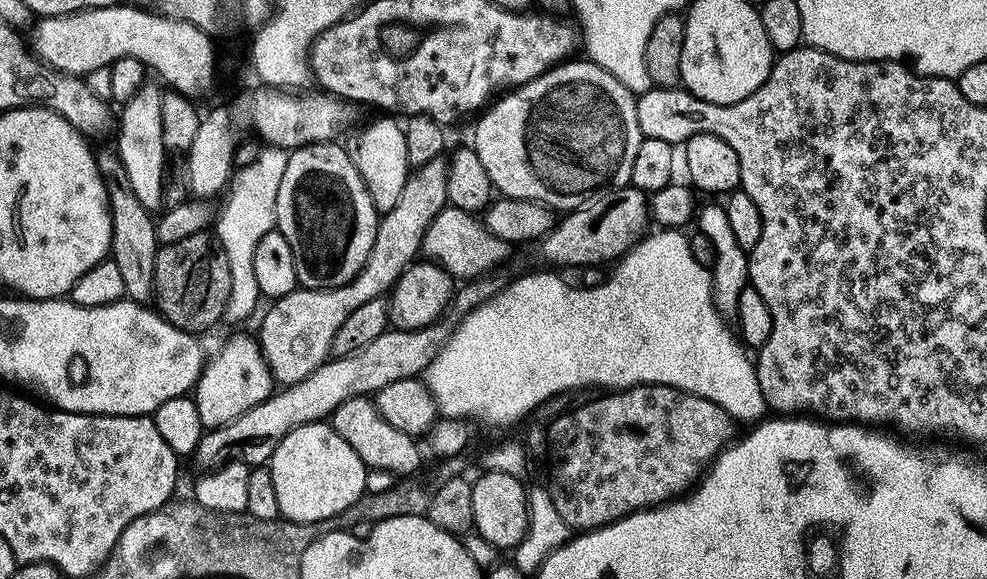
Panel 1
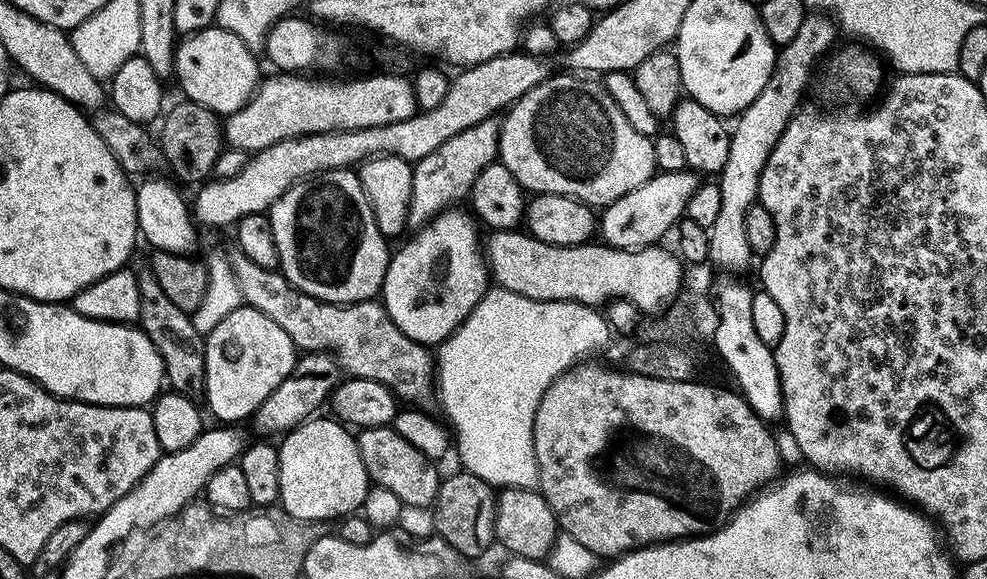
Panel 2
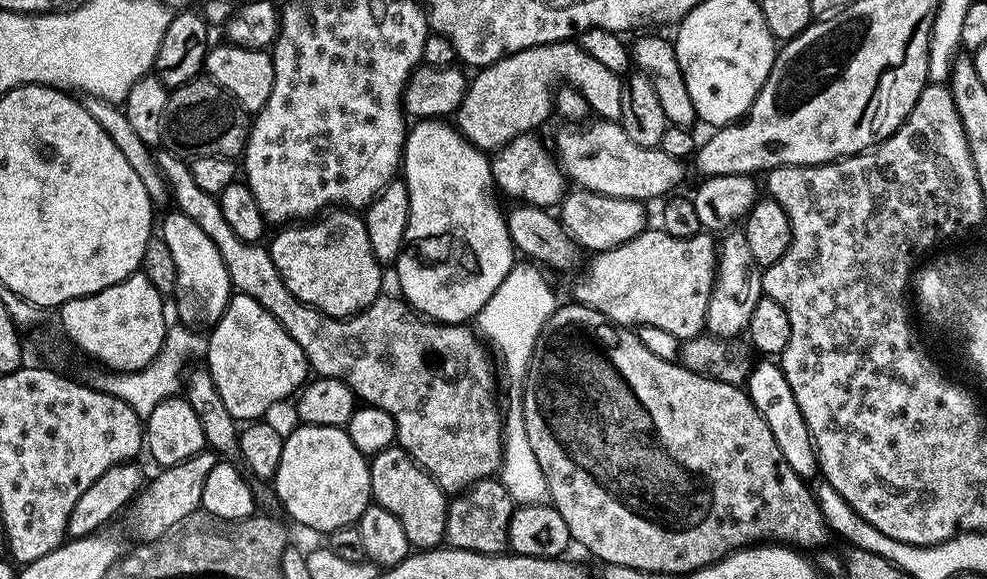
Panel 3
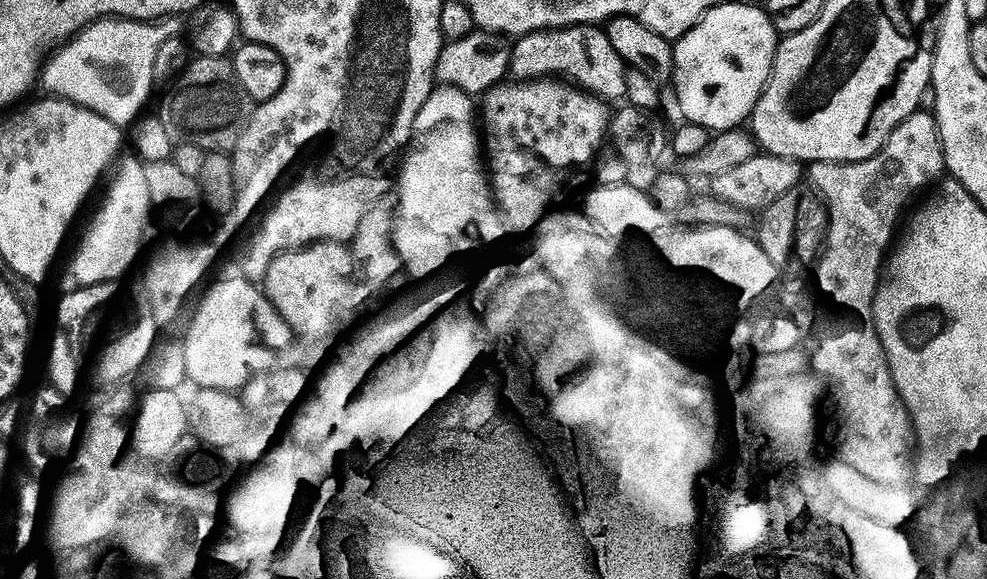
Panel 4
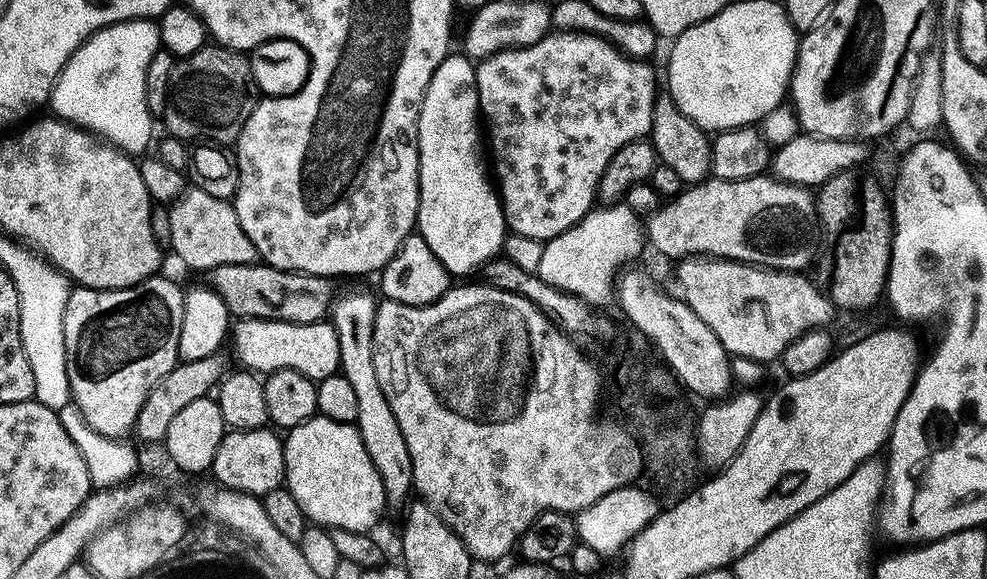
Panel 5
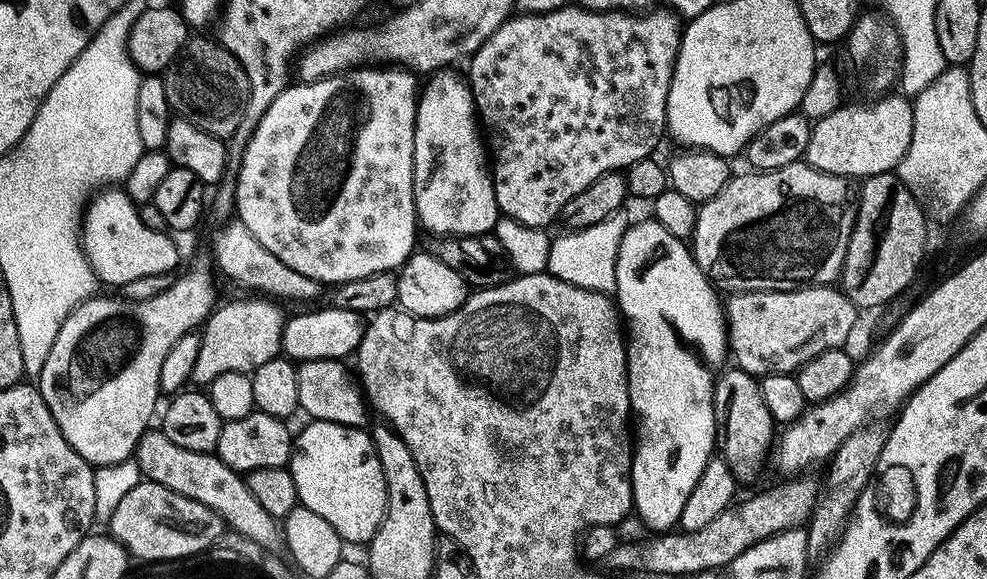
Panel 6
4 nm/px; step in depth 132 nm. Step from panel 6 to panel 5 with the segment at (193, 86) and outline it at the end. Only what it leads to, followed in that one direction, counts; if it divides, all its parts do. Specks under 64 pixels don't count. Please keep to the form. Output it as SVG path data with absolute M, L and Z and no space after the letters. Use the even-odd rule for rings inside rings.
M206 44L192 55L181 57L168 75L168 88L162 119L165 131L186 142L206 138L216 144L235 143L246 120L258 103L258 89L253 82L248 59L237 49Z

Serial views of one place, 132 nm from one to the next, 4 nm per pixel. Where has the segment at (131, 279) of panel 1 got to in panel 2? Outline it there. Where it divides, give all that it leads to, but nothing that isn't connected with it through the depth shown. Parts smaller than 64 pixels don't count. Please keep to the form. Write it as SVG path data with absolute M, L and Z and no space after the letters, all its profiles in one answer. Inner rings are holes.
M150 270L141 271L138 275L138 296L140 298L140 318L138 327L154 342L154 350L164 363L166 384L173 392L193 398L203 397L204 379L206 378L206 358L204 357L205 337L194 330L194 322L189 313L178 310L174 302L170 302L158 283L158 278Z

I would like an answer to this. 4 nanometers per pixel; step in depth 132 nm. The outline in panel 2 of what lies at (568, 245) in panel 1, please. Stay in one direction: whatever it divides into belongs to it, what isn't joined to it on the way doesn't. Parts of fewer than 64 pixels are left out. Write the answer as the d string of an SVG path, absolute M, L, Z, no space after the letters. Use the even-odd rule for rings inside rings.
M657 171L649 180L642 182L630 194L622 194L598 216L598 236L611 248L651 248L659 245L668 231L670 233L685 215L688 203L698 187L697 173Z

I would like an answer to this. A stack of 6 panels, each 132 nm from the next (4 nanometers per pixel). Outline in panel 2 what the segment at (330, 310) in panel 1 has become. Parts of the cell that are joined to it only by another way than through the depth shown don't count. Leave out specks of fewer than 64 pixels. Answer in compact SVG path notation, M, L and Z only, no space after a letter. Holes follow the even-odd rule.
M495 119L478 122L478 126L470 126L462 130L462 134L454 134L450 142L442 142L434 154L426 154L426 158L415 161L412 170L412 194L408 207L408 228L419 230L430 223L434 217L447 212L460 199L467 197L472 184L486 170L486 166L497 163L500 154L500 127Z

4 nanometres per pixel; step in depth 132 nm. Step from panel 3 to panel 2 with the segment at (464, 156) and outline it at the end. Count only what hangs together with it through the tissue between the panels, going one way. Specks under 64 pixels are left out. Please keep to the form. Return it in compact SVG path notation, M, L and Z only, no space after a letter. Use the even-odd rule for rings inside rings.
M449 210L433 218L415 233L413 240L402 245L400 252L393 251L388 261L382 289L382 303L390 314L394 326L414 342L425 346L439 346L455 332L465 318L478 306L490 288L490 273L482 236L476 233L478 224L467 211Z

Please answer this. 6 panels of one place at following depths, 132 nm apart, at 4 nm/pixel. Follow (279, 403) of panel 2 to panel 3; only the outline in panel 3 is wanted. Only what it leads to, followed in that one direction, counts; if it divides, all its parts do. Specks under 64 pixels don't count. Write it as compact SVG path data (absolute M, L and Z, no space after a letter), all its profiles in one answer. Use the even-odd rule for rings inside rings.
M204 449L181 464L167 465L156 479L139 493L134 502L134 522L138 526L141 541L151 542L159 538L166 530L180 524L182 518L200 508L202 487L210 470L218 463L216 452Z

